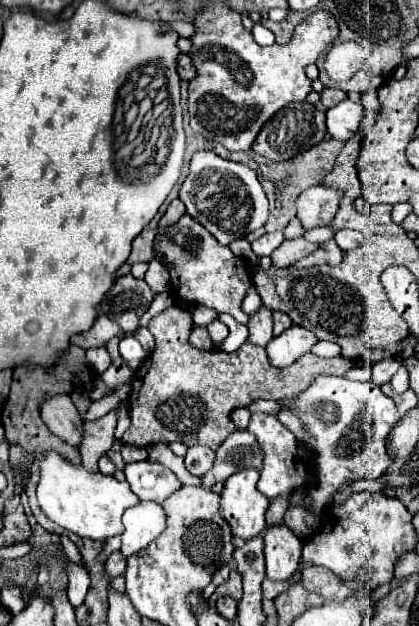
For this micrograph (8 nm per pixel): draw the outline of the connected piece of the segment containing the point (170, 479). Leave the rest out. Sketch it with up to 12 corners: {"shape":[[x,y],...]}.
{"shape":[[158,462],[126,464],[124,474],[140,500],[164,502],[182,486]]}

